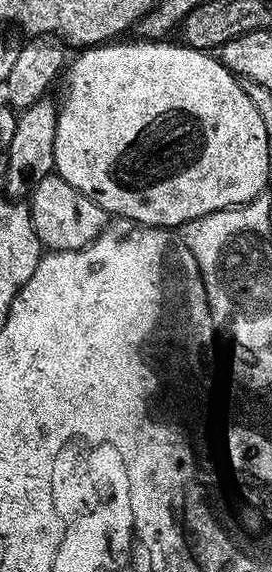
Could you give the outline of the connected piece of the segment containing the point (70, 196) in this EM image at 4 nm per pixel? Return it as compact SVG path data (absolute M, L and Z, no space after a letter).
M52 175L43 179L33 192L31 206L33 229L42 246L50 252L65 252L71 249L86 249L97 240L110 224L110 214L101 209L87 195L83 195L62 177Z

